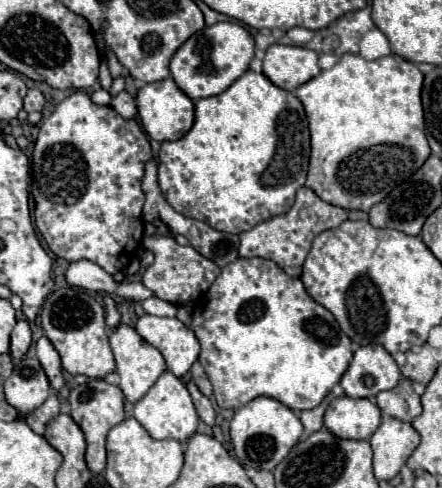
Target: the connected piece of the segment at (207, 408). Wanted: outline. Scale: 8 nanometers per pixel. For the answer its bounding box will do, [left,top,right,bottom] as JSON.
[185,381,215,425]

